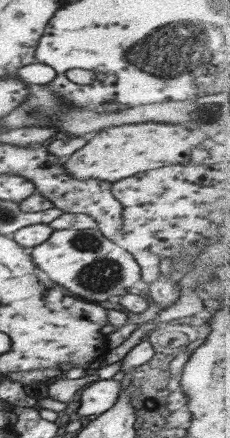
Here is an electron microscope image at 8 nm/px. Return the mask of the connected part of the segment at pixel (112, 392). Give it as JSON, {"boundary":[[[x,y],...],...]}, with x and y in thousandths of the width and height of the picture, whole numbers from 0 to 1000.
{"boundary":[[[435,868],[365,881],[348,904],[348,927],[339,945],[348,950],[391,950],[391,945],[439,947],[478,936],[504,911],[517,906],[526,872],[504,868]]]}

